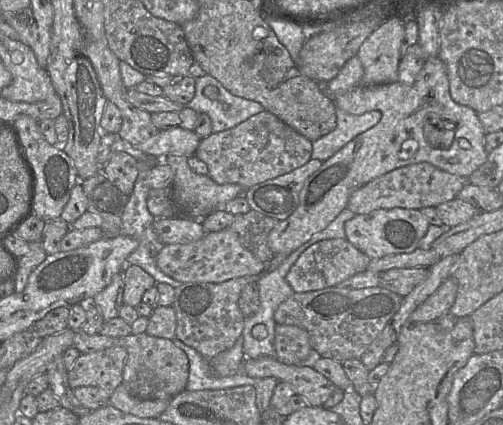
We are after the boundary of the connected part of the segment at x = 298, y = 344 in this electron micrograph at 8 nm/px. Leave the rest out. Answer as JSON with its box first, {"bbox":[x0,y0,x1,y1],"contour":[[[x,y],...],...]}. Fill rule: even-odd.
{"bbox":[274,324,312,366],"contour":[[[276,324],[274,347],[279,362],[295,366],[301,366],[312,350],[307,330],[295,325]]]}

